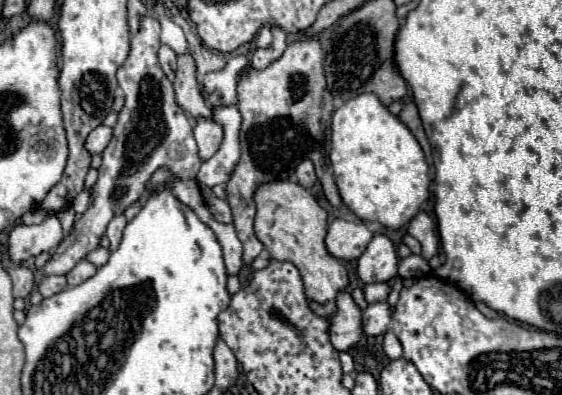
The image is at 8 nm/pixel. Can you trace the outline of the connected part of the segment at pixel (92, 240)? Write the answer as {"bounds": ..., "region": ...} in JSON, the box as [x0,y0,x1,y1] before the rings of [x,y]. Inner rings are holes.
{"bounds":[43,16,243,276],"region":[[[145,16],[141,20],[141,28],[135,36],[131,36],[131,50],[127,60],[121,64],[117,70],[117,80],[119,86],[125,92],[125,106],[119,112],[117,124],[113,128],[113,138],[109,146],[103,152],[103,164],[99,166],[99,178],[95,186],[91,188],[91,204],[87,212],[75,220],[75,226],[67,238],[57,246],[55,254],[51,260],[45,264],[43,272],[45,274],[67,274],[79,260],[87,256],[93,248],[99,246],[99,238],[105,234],[105,228],[111,218],[117,214],[123,214],[125,208],[129,208],[133,202],[137,202],[143,192],[147,190],[147,184],[151,176],[159,168],[171,170],[175,176],[171,182],[167,182],[167,188],[195,214],[211,226],[215,232],[221,248],[223,248],[223,260],[225,260],[225,270],[229,276],[235,276],[243,268],[243,246],[235,234],[233,224],[221,224],[217,222],[209,208],[203,202],[199,184],[197,184],[197,172],[201,166],[201,160],[197,156],[197,144],[193,138],[193,130],[189,124],[189,118],[185,112],[177,106],[175,96],[173,96],[173,84],[167,80],[163,74],[159,60],[157,60],[157,50],[161,46],[159,42],[161,26],[159,20],[153,16]]]}

